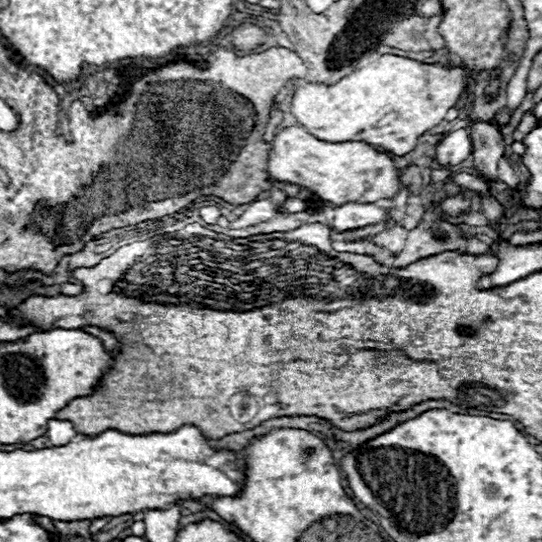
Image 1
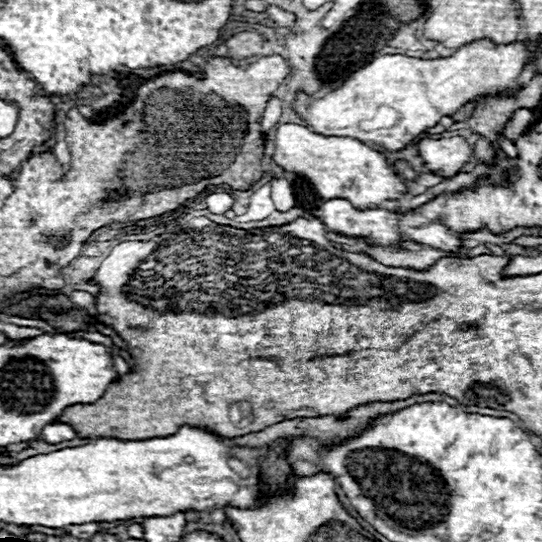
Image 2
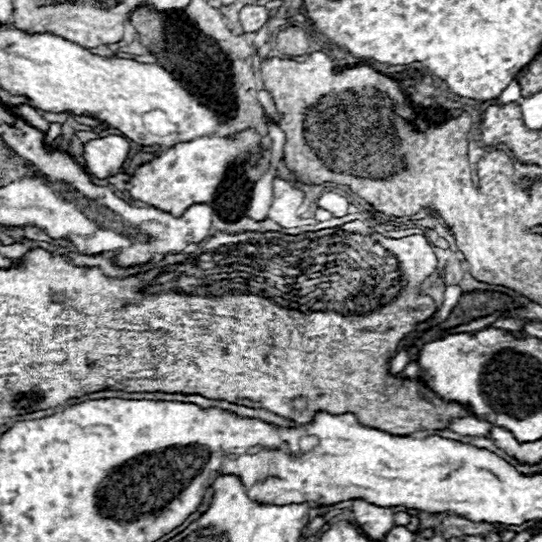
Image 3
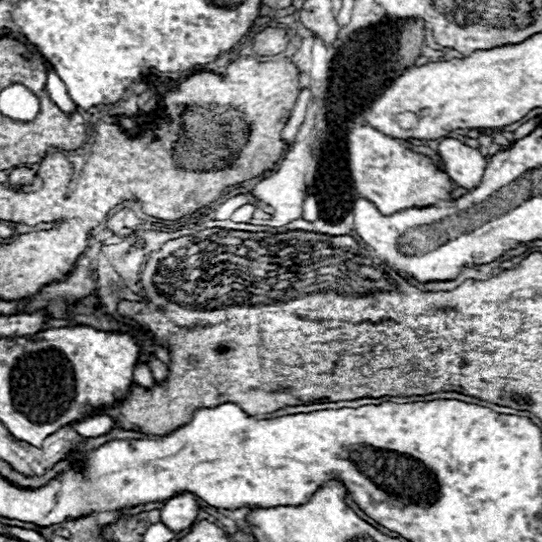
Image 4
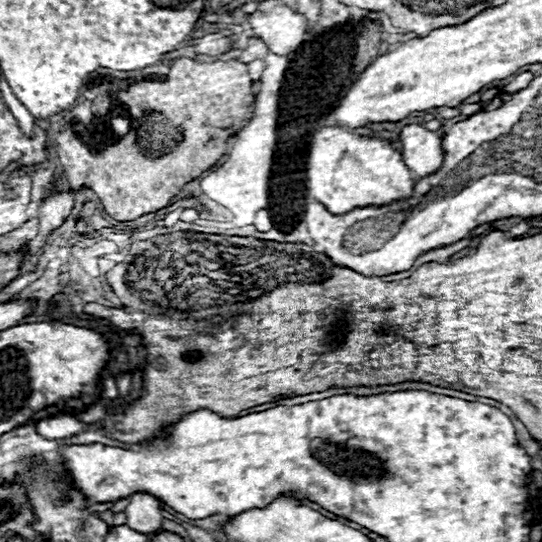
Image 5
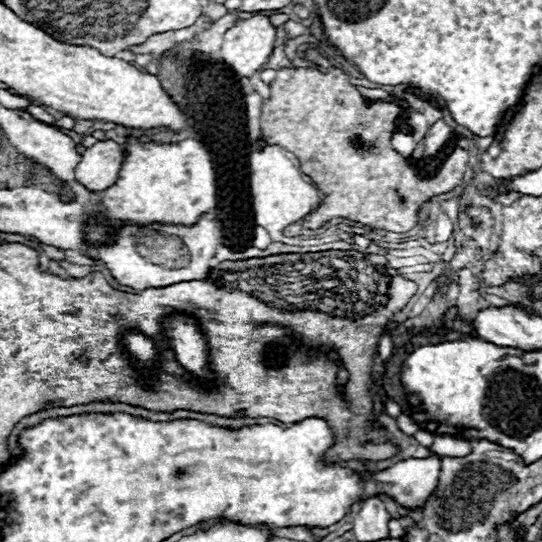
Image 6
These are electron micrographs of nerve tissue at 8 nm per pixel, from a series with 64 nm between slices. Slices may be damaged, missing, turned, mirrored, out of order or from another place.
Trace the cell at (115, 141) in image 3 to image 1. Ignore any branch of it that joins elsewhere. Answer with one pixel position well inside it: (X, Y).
(451, 150)

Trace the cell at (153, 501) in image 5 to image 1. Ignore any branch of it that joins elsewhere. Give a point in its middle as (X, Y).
(161, 528)

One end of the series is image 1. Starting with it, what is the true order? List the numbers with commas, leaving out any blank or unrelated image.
1, 2, 3, 4, 5, 6

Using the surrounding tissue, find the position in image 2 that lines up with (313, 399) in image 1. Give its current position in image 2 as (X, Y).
(314, 404)

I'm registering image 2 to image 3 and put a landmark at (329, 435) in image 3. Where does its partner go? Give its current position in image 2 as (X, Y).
(209, 444)

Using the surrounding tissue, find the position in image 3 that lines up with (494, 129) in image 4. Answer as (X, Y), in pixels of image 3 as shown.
(69, 119)

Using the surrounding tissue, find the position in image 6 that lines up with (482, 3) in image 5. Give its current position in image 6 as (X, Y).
(44, 20)

